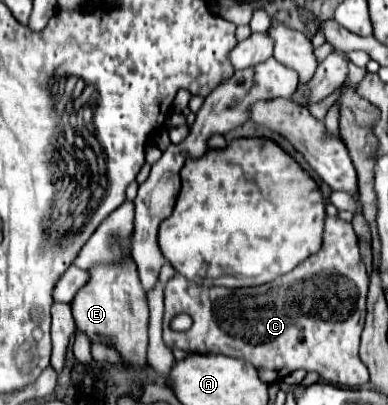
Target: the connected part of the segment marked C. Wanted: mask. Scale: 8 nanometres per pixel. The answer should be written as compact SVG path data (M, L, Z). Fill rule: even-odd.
M327 216L321 250L269 284L251 288L225 288L197 286L193 282L187 282L187 278L181 274L169 278L169 282L165 284L163 340L169 348L199 354L225 354L251 362L257 368L259 378L267 384L283 380L287 374L303 368L307 372L317 372L321 380L331 382L335 386L359 388L369 382L369 370L359 358L359 338L365 324L367 284L369 276L361 260L359 240L353 226L341 218ZM177 314L189 314L193 318L193 326L187 332L171 330L169 324Z

